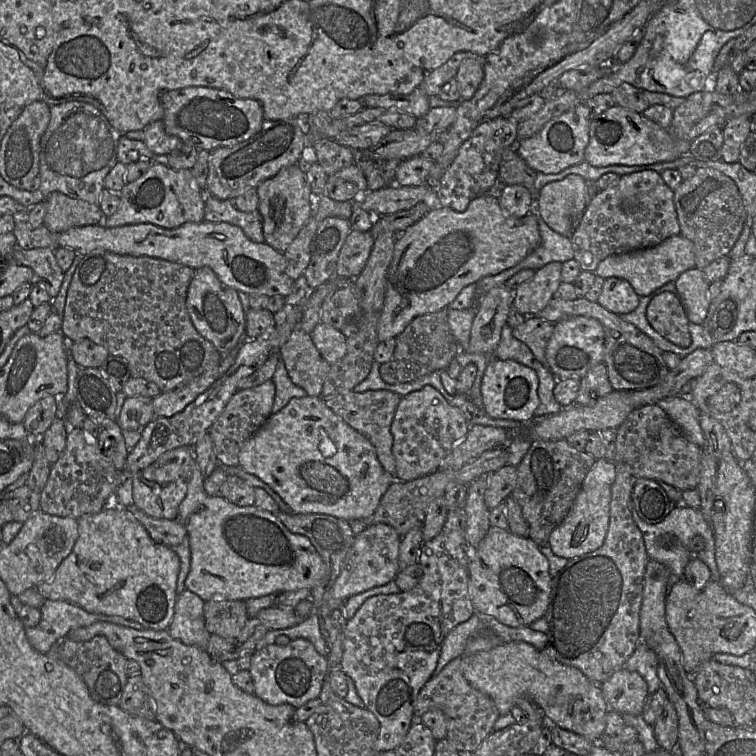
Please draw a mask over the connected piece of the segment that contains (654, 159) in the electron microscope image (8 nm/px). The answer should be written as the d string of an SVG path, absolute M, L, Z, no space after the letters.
M614 105L598 116L591 116L584 161L595 167L671 162L688 154L690 143L674 138L667 129L647 119L642 113Z

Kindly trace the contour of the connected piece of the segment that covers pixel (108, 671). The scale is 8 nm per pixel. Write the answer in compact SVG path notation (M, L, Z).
M65 636L56 640L45 655L72 668L82 678L94 701L107 706L119 706L128 678L125 671L128 659L114 649L106 637L95 636L89 641L75 642Z

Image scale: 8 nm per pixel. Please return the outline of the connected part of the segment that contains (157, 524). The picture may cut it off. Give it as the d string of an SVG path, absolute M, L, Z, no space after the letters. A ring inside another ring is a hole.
M136 506L124 507L140 522L156 542L174 548L181 544L187 536L186 528L176 519L162 519L148 516Z

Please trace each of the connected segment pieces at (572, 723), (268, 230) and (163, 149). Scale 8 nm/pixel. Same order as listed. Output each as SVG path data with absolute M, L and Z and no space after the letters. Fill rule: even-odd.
M522 641L504 642L491 650L460 658L464 678L492 699L500 716L511 712L518 697L530 697L542 709L547 724L601 743L610 709L600 685L591 682L579 669L562 664Z
M302 162L281 169L274 177L263 181L257 187L258 212L262 217L265 242L274 249L285 252L300 230L313 216L314 196L306 179Z
M161 120L152 122L143 129L129 131L124 135L129 139L142 141L154 155L168 155L182 143L180 138L166 133Z

